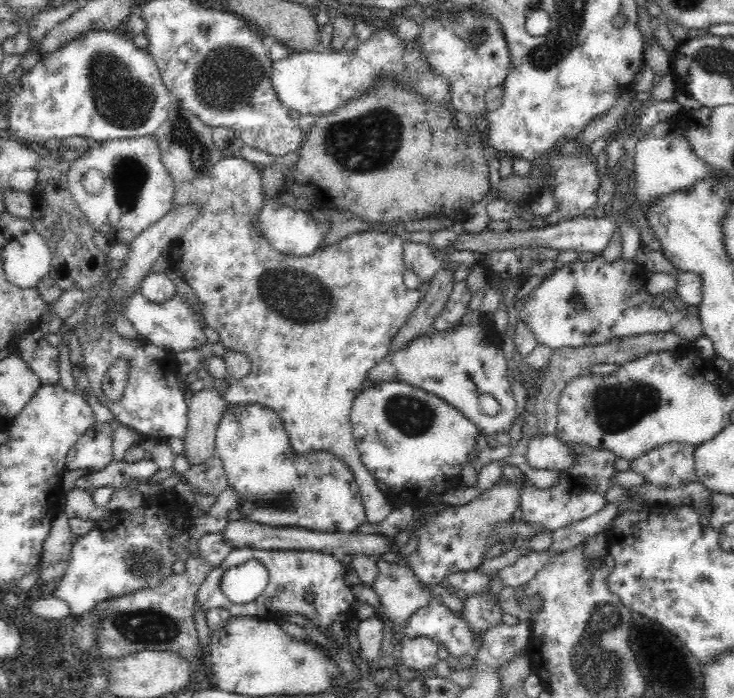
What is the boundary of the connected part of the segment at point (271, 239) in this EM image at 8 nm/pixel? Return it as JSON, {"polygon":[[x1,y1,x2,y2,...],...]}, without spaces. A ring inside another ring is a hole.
{"polygon":[[277,196,266,200,263,199,262,214,258,218,258,225,260,225,262,236,270,243,270,246,278,252,285,255,310,256,317,250,322,236,328,232,330,228,329,222,314,222,310,214,306,212,296,212,294,208,288,206,276,205]]}

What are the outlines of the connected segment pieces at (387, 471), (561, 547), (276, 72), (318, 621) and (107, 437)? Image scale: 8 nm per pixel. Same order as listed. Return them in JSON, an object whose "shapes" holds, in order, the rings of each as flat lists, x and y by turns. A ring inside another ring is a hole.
{"shapes":[[[398,381,378,383,358,393,349,419,361,460,394,504,418,507,430,494,464,486,460,468,474,450,479,428,440,397]],[[606,503,602,510,588,518,569,524,552,532,553,543,549,549,552,553,562,553,571,550,576,544,584,543,588,536,605,532,604,528,620,513,620,505]],[[385,23,378,24,376,30,366,42,358,42,352,50,346,51,343,46,334,46,331,49,319,49,316,53,301,51,294,53,285,59,273,62,272,85,276,95,286,109,295,110,300,115,322,118,328,114,334,114,338,108,344,108,350,100,358,100,364,94,372,94,378,82,395,82,399,88,409,90,411,94,418,96,423,104,434,104,443,110,448,109,445,105,452,103,452,87,444,76,434,73,430,67,419,40,403,40,397,35,395,26]],[[234,548,227,554,226,559,210,571,204,583,195,595,194,604,202,611,222,609,226,610,231,619,252,618,269,620,281,615,295,614,310,621,310,626,330,630,332,624,349,625,355,620,353,602,357,600,352,592,352,586,346,584,345,566,332,557,330,553,307,550,257,550,250,548],[256,559,270,572,268,588,258,598,244,605,230,603,228,598,220,591,220,578,222,574,239,566,248,560],[312,592,316,599,312,604,304,601,305,595]],[[95,423,81,439,68,451,66,466,68,470,86,470,86,474,98,472,113,461,112,440,115,433,108,423]]]}

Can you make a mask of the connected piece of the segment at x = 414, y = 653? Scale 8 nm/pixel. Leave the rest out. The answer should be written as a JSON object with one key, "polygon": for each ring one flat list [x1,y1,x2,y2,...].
{"polygon":[[426,636,406,638,402,643,401,662,404,667,412,670,434,668,439,661,436,657,438,643]]}

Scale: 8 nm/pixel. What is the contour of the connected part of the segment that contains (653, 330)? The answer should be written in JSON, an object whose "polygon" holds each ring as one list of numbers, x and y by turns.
{"polygon":[[599,253,588,261,578,259,556,268,551,277,526,296,521,320,525,320,532,329,538,344,548,346,551,350,583,346,592,348,616,339,668,332,672,330,670,316,660,307,658,300,646,290,647,273,643,264,624,260,621,256,608,261]]}

